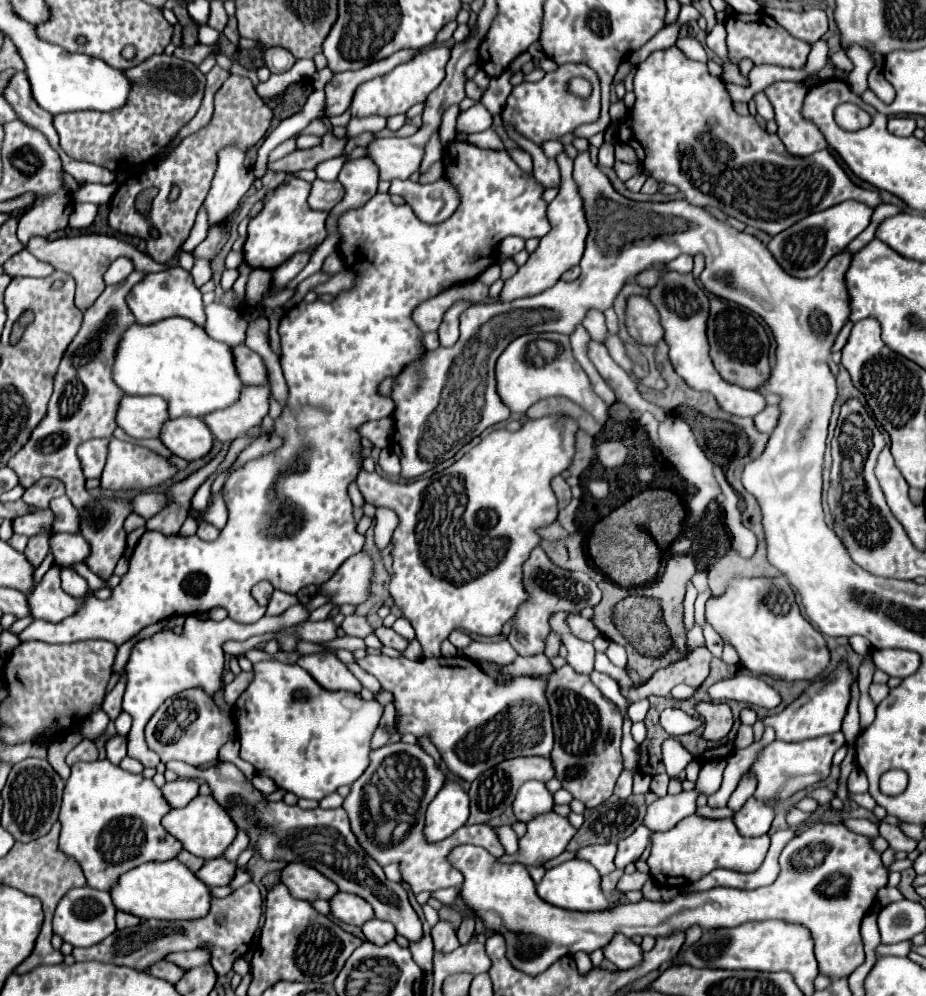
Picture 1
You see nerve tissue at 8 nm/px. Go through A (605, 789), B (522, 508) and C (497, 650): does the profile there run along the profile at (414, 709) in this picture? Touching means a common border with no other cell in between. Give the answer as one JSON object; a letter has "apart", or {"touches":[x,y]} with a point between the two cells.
{"A":{"touches":[551,716]},"B":{"touches":[431,657]},"C":{"touches":[468,657]}}

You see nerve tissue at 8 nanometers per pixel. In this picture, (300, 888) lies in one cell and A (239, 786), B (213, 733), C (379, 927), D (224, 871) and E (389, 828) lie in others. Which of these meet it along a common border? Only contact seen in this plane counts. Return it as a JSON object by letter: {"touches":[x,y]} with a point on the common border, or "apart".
{"A":{"touches":[317,871]},"B":"apart","C":"apart","D":"apart","E":"apart"}

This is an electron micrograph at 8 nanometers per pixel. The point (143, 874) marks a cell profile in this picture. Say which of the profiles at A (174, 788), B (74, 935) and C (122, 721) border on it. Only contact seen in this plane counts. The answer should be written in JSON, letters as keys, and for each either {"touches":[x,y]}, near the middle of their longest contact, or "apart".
{"A":"apart","B":{"touches":[113,901]},"C":"apart"}

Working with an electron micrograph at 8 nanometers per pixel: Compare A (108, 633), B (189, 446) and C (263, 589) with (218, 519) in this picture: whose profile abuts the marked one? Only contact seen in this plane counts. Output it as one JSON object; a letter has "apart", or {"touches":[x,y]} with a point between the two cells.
{"A":{"touches":[227,509]},"B":"apart","C":"apart"}

